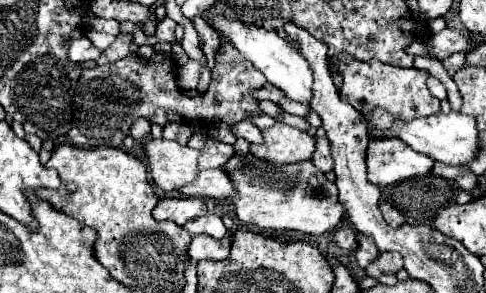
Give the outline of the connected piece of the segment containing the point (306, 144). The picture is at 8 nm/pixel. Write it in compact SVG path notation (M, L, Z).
M275 123L269 129L261 131L263 143L251 143L249 151L259 159L271 163L297 163L299 159L311 159L315 139L297 127L289 127L285 123Z

